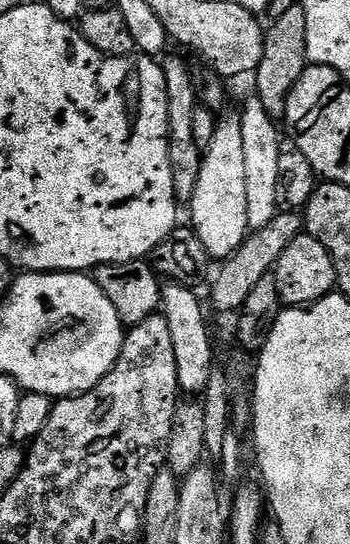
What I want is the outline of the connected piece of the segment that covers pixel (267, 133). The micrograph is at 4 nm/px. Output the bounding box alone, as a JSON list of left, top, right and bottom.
[240,98,284,230]

